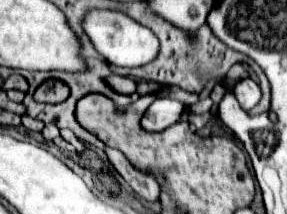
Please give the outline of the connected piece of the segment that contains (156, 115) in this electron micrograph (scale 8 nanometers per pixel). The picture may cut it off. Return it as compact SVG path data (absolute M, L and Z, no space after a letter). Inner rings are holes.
M158 99L158 101L154 101L154 103L148 107L148 111L144 113L142 127L144 127L146 131L164 131L166 127L178 123L184 111L186 111L186 105L184 105L182 101Z

